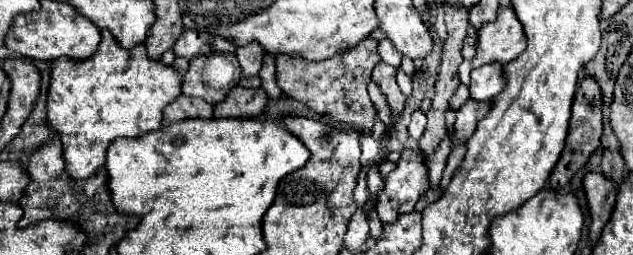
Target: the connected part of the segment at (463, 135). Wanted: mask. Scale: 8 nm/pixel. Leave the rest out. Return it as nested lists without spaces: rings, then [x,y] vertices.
[[[473,98],[469,102],[465,102],[459,110],[457,110],[457,120],[455,120],[455,142],[465,142],[477,122],[481,118],[485,118],[485,114],[489,114],[491,110],[491,100],[489,102],[473,102]]]

